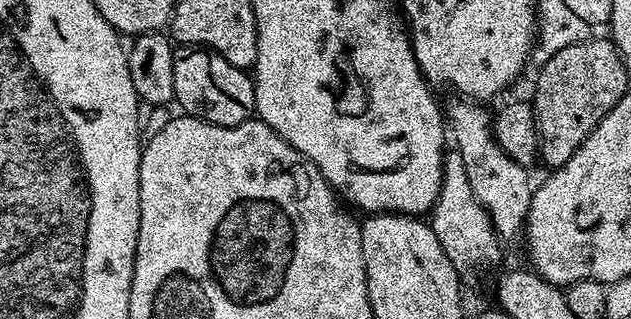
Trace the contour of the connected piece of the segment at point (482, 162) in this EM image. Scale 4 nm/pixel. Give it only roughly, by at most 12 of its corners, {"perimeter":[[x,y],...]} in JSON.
{"perimeter":[[472,99],[447,109],[466,182],[498,238],[522,232],[534,186]]}

